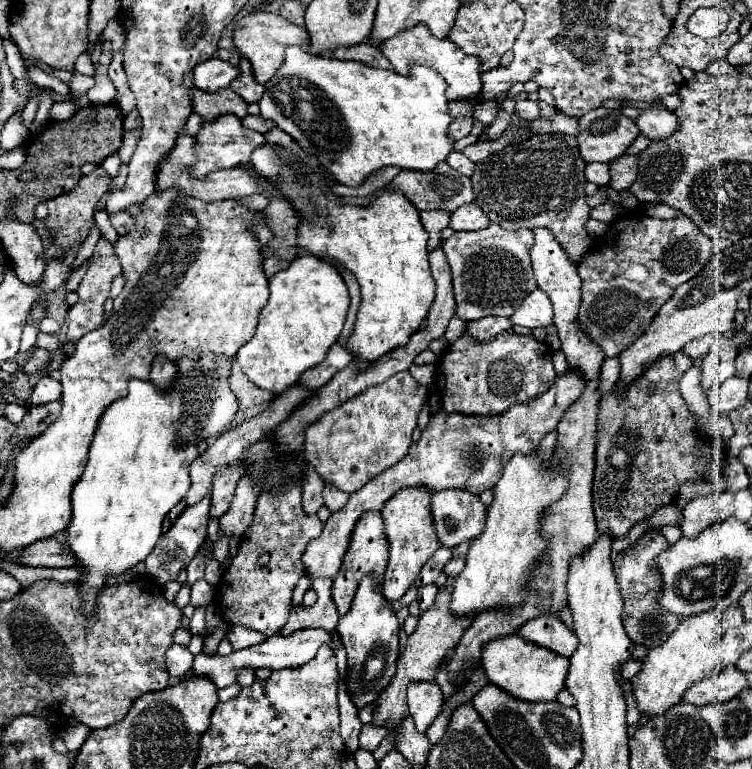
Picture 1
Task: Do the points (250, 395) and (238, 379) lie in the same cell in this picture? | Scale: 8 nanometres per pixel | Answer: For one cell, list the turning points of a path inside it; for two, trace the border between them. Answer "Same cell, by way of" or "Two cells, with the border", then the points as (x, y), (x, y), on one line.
Same cell, by way of (245, 387)

